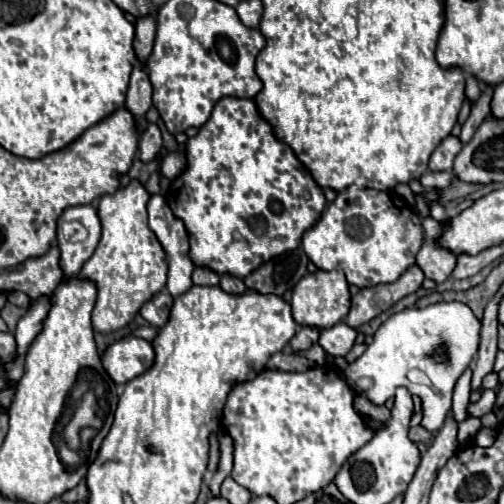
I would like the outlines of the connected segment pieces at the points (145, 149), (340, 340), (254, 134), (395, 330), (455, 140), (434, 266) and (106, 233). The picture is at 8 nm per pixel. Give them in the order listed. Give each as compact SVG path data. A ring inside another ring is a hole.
M151 123L139 139L141 161L151 161L159 153L159 149L161 149L161 131L155 123Z
M337 323L331 329L323 329L321 337L319 337L319 345L325 349L325 353L335 355L335 357L345 357L353 343L355 343L357 331L353 327L349 327L347 323Z
M223 97L217 101L209 121L187 141L187 169L169 183L165 197L167 203L171 199L175 217L179 217L187 227L191 245L189 255L193 263L205 265L219 275L231 273L235 277L245 277L271 257L299 247L301 235L317 223L325 209L323 189L295 157L293 149L275 135L253 99L237 97ZM273 201L279 201L283 211L275 213L271 209Z
M459 301L433 303L425 309L403 309L377 329L373 343L355 363L347 365L343 377L359 395L365 395L377 405L393 397L395 391L389 391L389 385L407 387L423 399L421 425L429 431L437 431L451 411L455 381L477 353L479 327L481 323L473 311Z
M455 135L445 137L445 141L441 141L441 145L437 145L437 149L431 153L429 169L431 171L451 171L453 159L461 151L461 145L463 143L459 137L455 137Z
M433 217L423 219L425 241L417 253L417 265L423 269L425 277L429 277L437 283L443 283L451 277L451 273L457 265L457 255L449 253L449 249L441 249L441 245L437 245L437 229L441 229L441 225Z
M131 179L127 187L119 187L111 195L103 195L97 213L103 225L101 241L95 253L85 261L79 277L97 283L97 301L93 309L93 329L109 333L125 327L139 307L155 293L165 289L169 263L155 233L147 227L147 203L151 195L139 179Z

